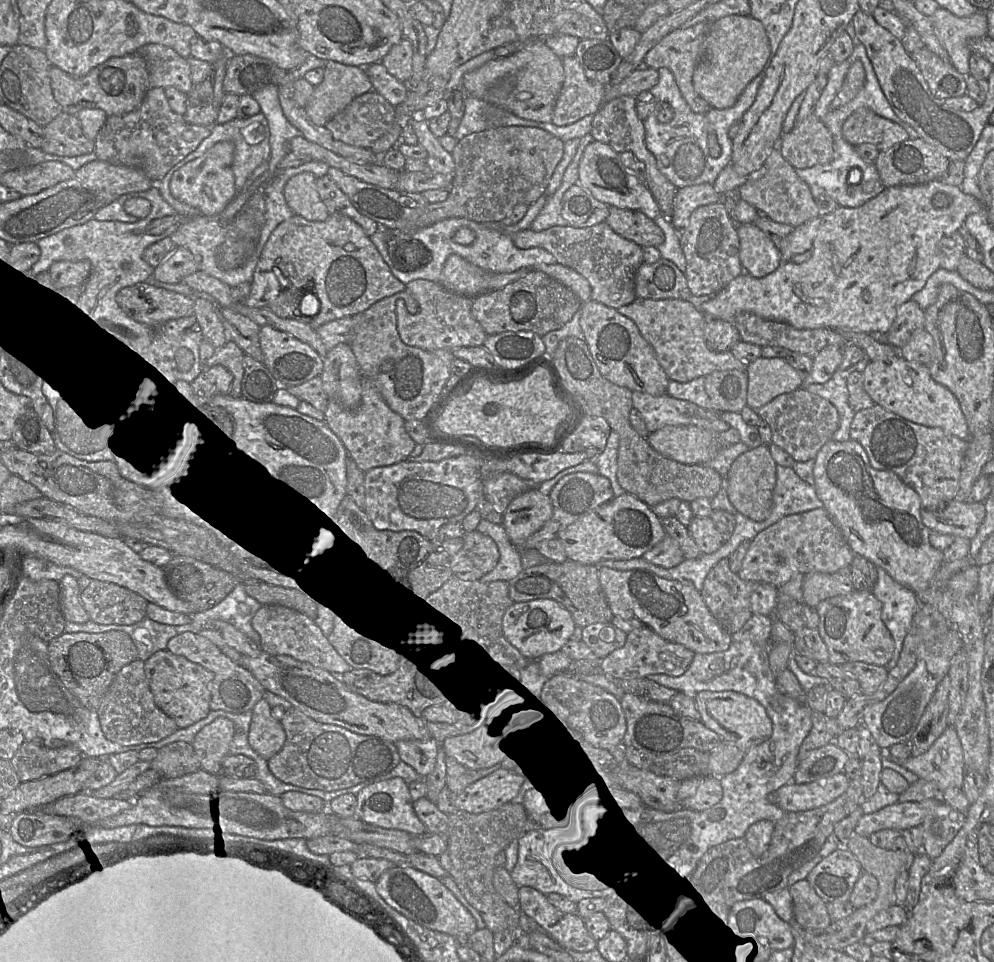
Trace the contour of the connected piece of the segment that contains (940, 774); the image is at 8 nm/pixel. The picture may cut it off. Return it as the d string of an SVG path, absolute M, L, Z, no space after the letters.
M948 726L926 753L895 762L915 773L920 779L935 783L940 795L947 788L963 787L966 766L954 726Z

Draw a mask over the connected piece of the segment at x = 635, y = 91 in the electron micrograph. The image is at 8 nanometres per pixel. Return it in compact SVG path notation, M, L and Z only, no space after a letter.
M645 65L640 66L621 83L605 85L604 103L621 96L636 97L643 91L649 91L658 81L658 70Z

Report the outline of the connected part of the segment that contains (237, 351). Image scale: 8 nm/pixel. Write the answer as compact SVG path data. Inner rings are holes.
M226 342L216 349L213 355L203 364L203 369L221 365L232 374L231 388L228 395L232 398L241 397L241 383L244 374L243 351L233 342Z

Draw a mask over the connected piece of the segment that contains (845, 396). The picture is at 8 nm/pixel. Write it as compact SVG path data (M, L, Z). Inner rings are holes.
M837 370L825 383L810 384L805 389L831 402L839 414L839 428L832 439L844 442L850 438L850 426L856 412L849 405L849 391L846 385L846 373Z

